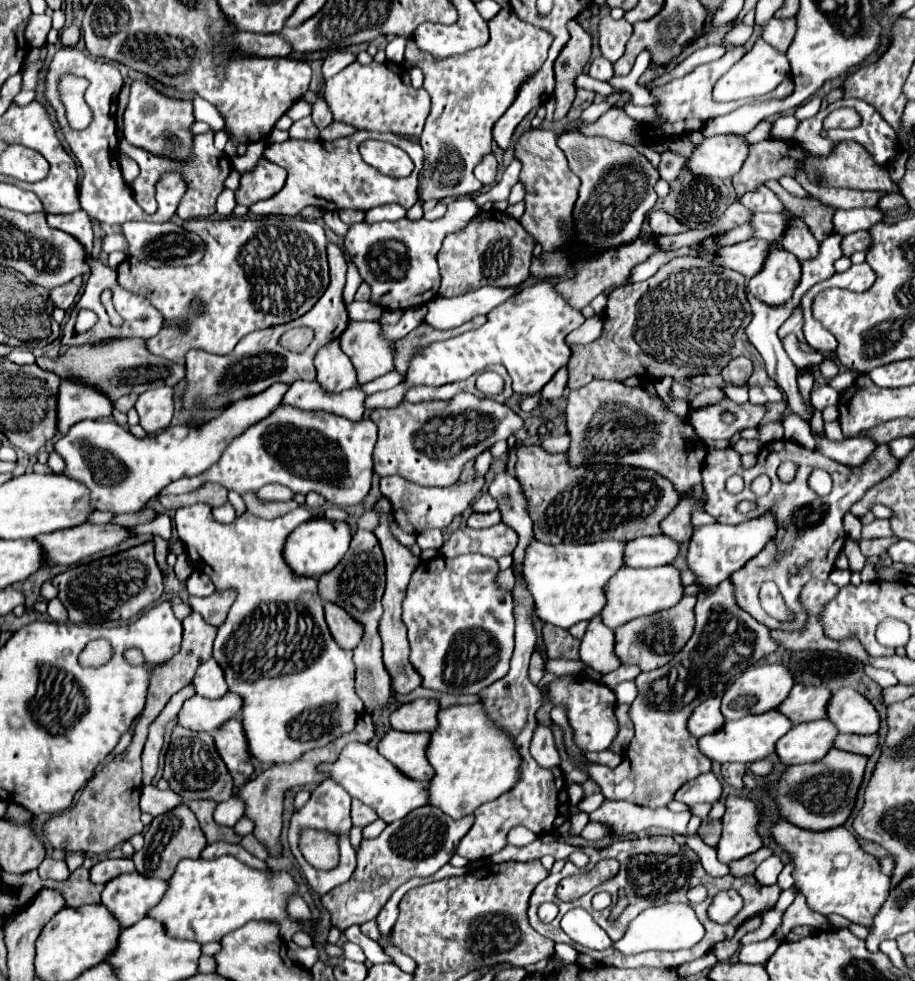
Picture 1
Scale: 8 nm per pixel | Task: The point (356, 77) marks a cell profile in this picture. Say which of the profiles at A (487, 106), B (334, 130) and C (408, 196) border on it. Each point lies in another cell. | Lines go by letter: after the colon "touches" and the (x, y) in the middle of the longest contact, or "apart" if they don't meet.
A: touches (429, 109)
B: touches (346, 123)
C: touches (376, 131)

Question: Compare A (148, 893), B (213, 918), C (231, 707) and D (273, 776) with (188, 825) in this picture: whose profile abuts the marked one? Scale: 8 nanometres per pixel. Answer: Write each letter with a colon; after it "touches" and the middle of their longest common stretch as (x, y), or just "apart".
A: touches (151, 876)
B: touches (179, 861)
C: apart
D: apart

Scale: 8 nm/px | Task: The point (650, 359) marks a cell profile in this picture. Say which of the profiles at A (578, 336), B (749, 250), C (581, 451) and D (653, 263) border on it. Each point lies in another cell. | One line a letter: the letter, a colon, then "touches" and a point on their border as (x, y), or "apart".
A: touches (604, 325)
B: touches (729, 268)
C: touches (597, 379)
D: touches (659, 268)

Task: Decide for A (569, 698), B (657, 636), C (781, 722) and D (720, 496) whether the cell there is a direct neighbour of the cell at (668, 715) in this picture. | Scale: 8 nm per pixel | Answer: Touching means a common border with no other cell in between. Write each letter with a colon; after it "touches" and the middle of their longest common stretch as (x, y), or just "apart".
A: touches (570, 726)
B: touches (684, 644)
C: touches (703, 752)
D: touches (743, 607)

